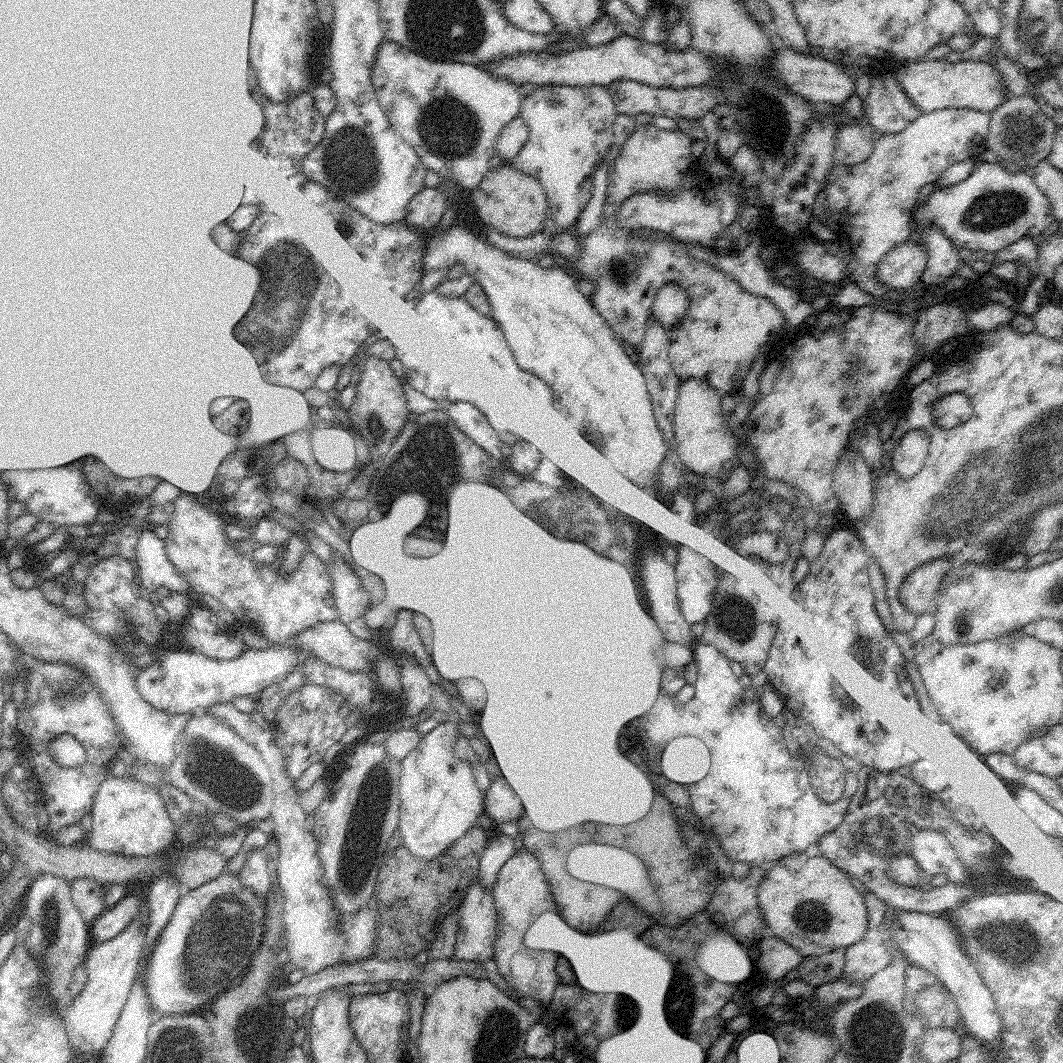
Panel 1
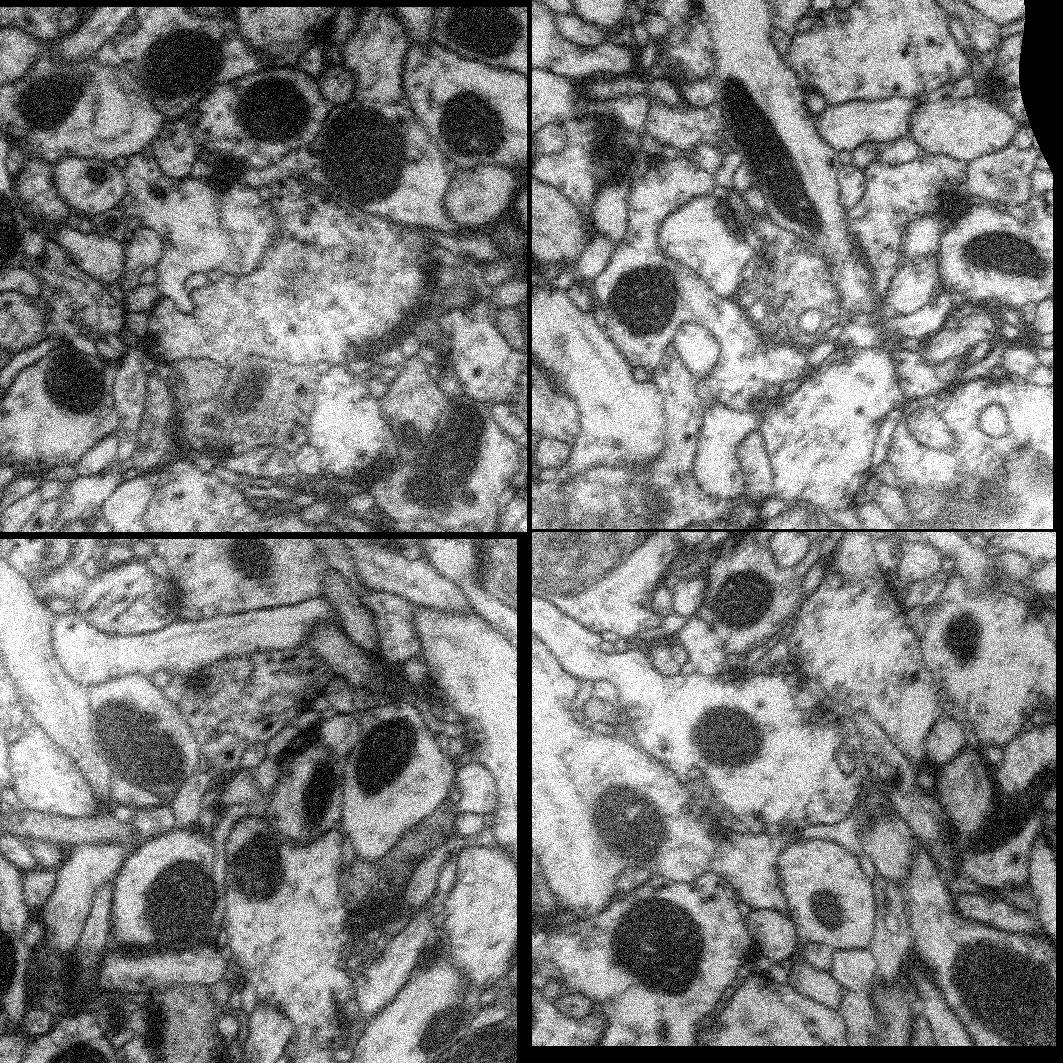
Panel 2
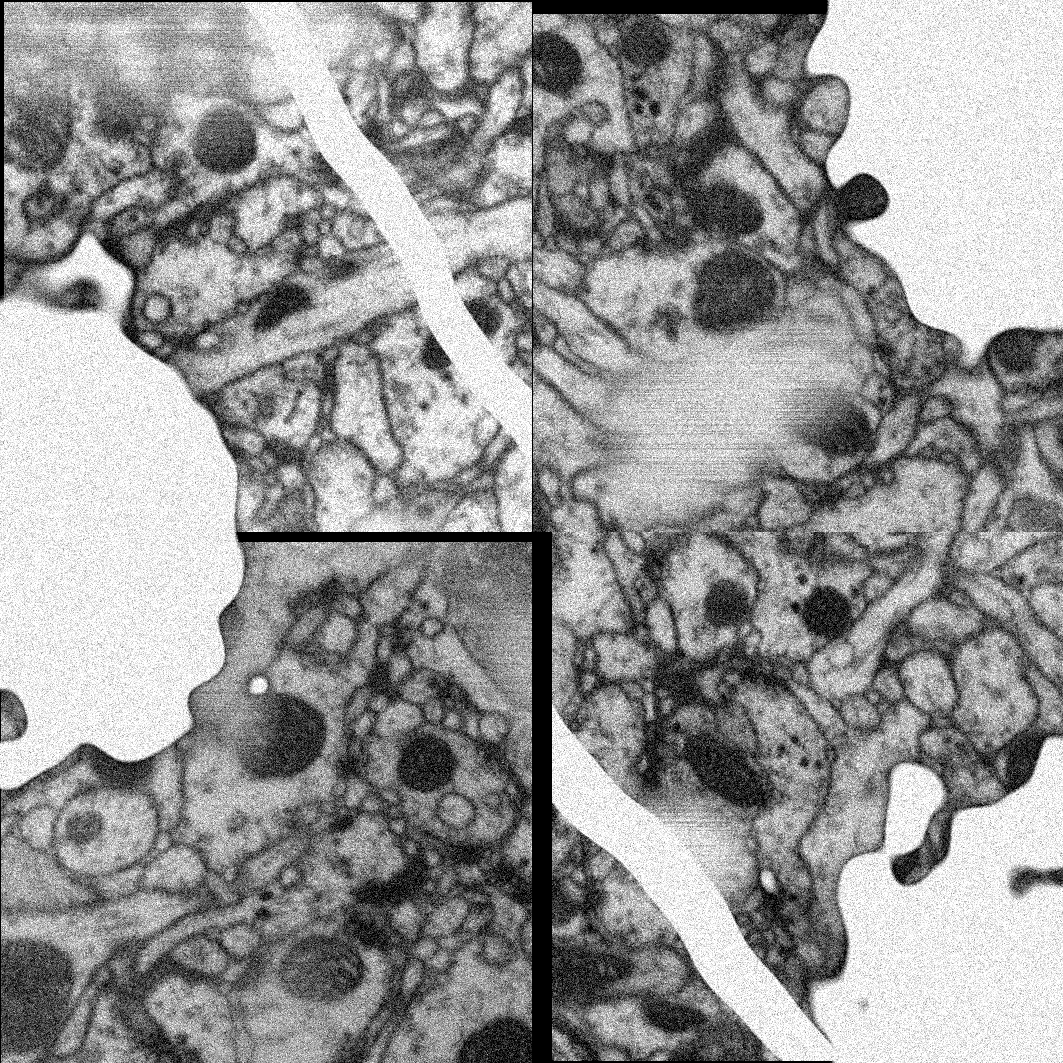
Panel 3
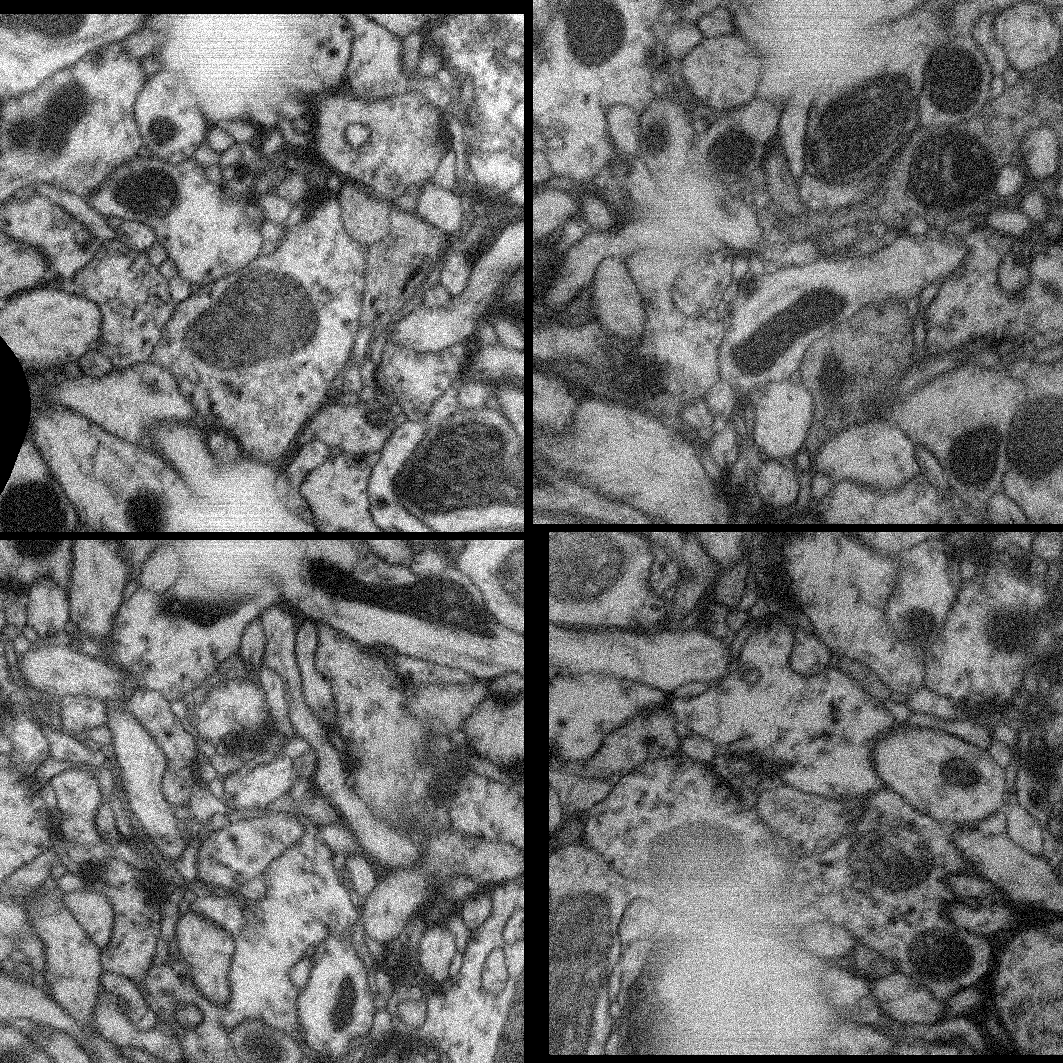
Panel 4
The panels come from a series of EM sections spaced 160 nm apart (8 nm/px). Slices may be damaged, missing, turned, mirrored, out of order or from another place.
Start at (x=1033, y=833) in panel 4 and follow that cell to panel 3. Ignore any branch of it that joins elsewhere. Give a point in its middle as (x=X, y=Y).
(x=36, y=827)

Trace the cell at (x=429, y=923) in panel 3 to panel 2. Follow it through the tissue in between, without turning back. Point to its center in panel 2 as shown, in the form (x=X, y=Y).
(x=874, y=520)

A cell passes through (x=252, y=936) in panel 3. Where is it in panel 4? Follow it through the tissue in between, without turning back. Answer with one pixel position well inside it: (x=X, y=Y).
(x=825, y=940)

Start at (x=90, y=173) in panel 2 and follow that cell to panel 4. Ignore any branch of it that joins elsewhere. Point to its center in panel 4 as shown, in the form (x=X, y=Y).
(x=169, y=114)

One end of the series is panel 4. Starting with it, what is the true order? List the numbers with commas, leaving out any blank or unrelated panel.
4, 1, 2, 3

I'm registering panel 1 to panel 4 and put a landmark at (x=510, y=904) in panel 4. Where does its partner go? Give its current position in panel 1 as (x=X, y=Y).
(x=885, y=452)

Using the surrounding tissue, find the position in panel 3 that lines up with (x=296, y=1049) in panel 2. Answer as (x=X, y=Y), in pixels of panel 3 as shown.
(x=563, y=311)

